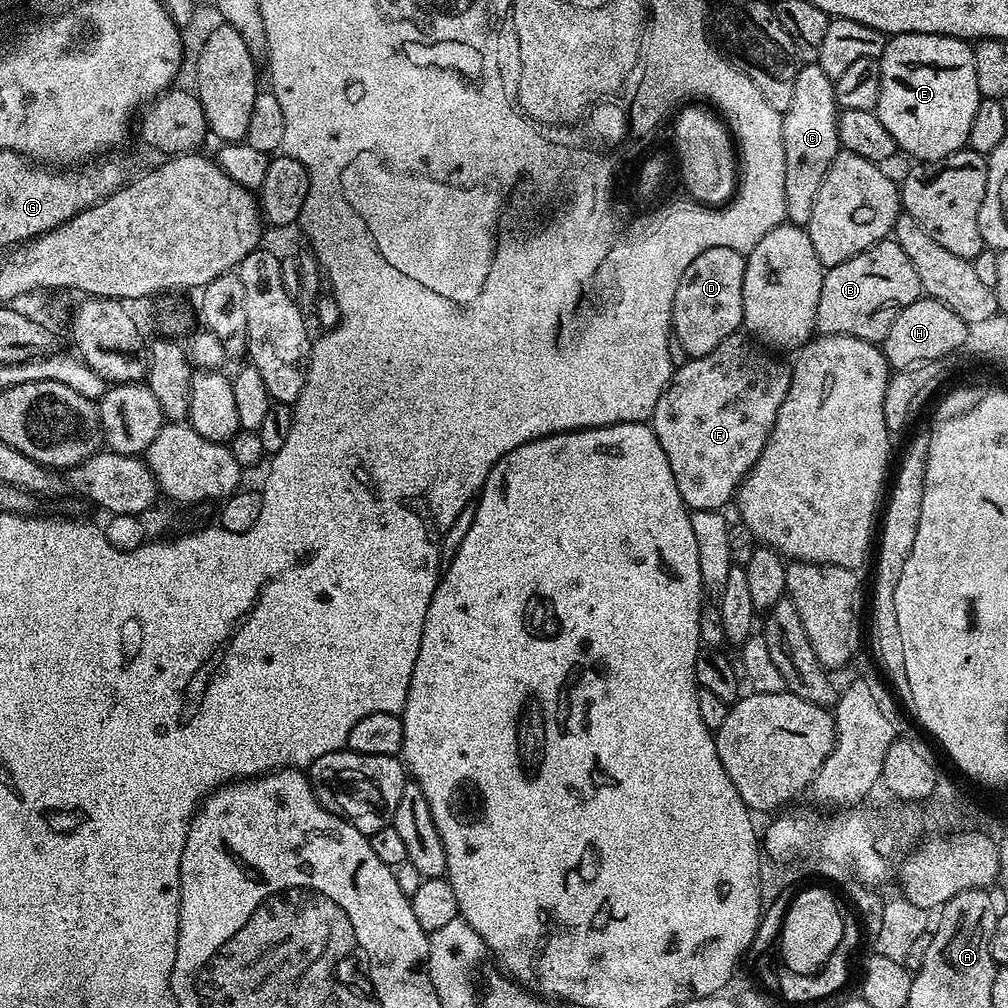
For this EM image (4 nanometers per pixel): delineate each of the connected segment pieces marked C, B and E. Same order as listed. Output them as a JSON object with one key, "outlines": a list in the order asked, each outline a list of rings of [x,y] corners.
{"outlines":[[[[808,62],[801,67],[794,86],[794,102],[790,102],[788,111],[783,113],[784,145],[786,146],[786,220],[789,224],[807,226],[814,214],[814,204],[822,182],[842,149],[840,147],[840,117],[836,100],[835,83],[826,75],[819,63]]],[[[885,238],[873,248],[825,271],[822,298],[818,298],[816,332],[825,336],[853,336],[883,342],[890,326],[894,326],[894,318],[921,296],[914,262],[906,258],[895,239]]],[[[901,32],[893,35],[885,43],[884,53],[880,55],[880,97],[874,109],[876,117],[890,130],[890,136],[894,138],[897,149],[901,153],[909,152],[916,162],[935,162],[952,156],[961,151],[967,145],[970,126],[974,126],[974,113],[978,111],[981,102],[981,94],[978,90],[978,70],[974,70],[974,48],[967,40],[960,40],[957,36],[939,36],[938,34],[926,34],[925,32]]]]}

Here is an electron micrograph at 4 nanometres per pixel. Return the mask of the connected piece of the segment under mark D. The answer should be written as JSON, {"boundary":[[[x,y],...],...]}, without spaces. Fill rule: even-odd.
{"boundary":[[[711,248],[703,252],[686,270],[672,307],[672,331],[675,343],[688,358],[705,356],[744,328],[744,275],[748,261],[745,253],[729,248]]]}

